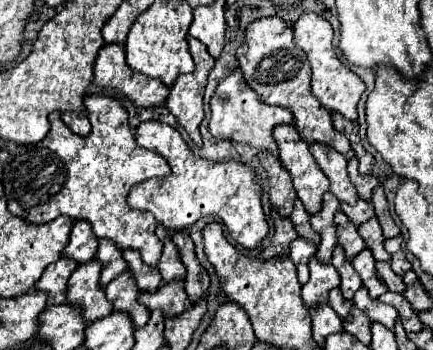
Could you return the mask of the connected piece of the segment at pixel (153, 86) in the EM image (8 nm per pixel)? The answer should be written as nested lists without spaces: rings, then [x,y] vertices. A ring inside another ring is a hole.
[[[105,44],[93,64],[95,82],[103,88],[117,88],[123,92],[135,106],[153,108],[161,106],[169,94],[169,88],[155,78],[137,74],[125,62],[125,46]]]

